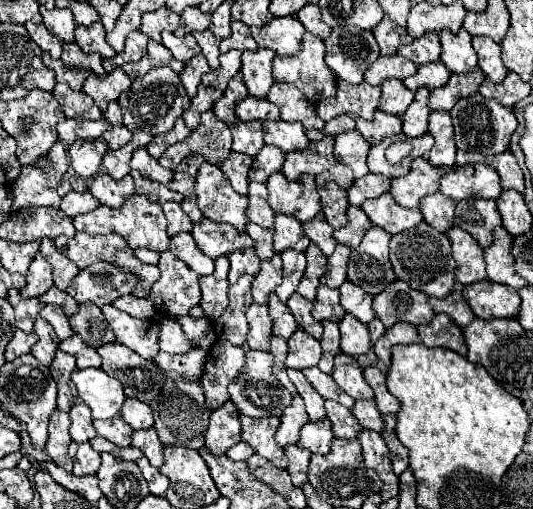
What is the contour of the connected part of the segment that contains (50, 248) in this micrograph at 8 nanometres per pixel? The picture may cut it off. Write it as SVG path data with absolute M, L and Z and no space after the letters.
M43 239L41 241L41 247L39 247L39 253L53 265L53 281L55 281L55 287L65 291L69 287L69 283L73 281L73 277L79 273L79 267L67 259L65 255L61 255L57 251L57 247L53 245L53 239Z

